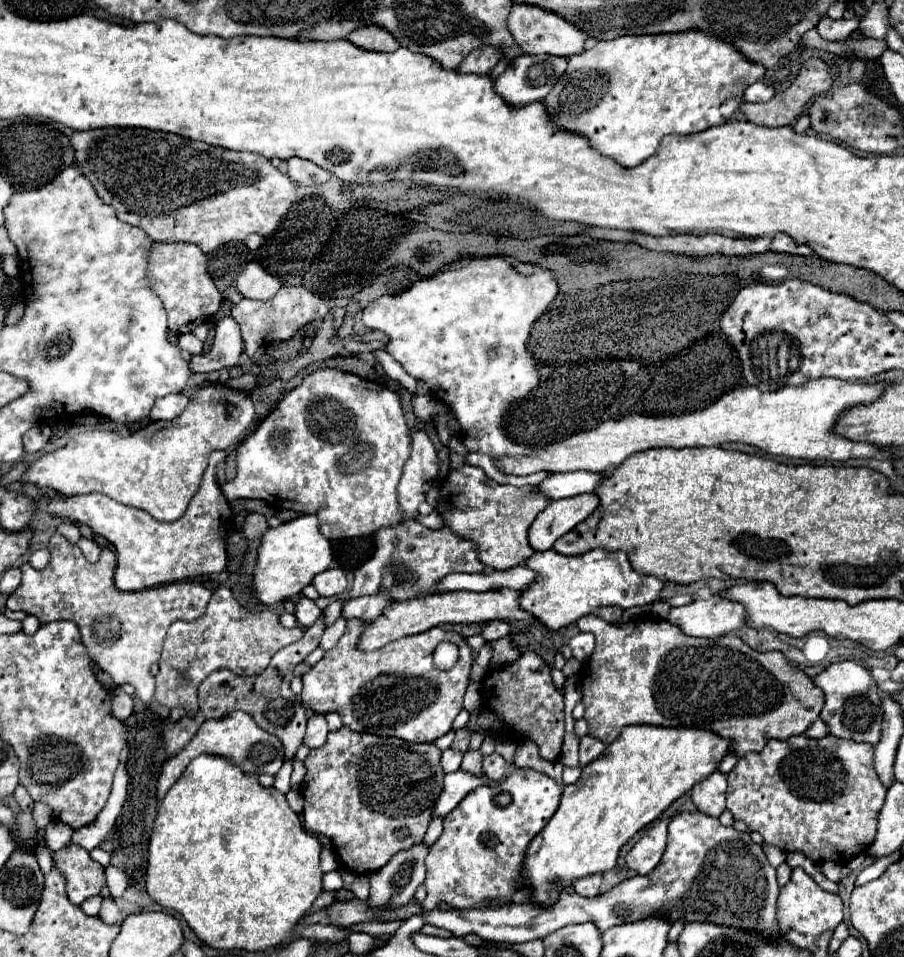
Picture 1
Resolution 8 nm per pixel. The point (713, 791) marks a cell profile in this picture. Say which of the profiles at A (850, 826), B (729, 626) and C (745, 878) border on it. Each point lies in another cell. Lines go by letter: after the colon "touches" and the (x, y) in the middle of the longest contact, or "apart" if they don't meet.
A: touches (725, 792)
B: apart
C: touches (707, 815)

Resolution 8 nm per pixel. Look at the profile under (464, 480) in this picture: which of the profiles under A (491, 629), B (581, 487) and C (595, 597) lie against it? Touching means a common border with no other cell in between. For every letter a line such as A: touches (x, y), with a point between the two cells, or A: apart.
A: apart
B: touches (542, 494)
C: touches (529, 558)

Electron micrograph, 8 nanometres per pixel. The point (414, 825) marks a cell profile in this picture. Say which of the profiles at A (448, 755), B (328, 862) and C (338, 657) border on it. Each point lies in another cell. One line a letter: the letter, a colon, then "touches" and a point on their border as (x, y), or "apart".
A: touches (441, 764)
B: touches (336, 855)
C: touches (386, 736)

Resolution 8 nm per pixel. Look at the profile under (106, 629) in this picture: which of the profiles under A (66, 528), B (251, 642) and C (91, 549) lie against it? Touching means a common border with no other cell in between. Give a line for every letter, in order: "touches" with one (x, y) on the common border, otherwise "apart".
A: touches (66, 537)
B: touches (182, 620)
C: touches (86, 557)

